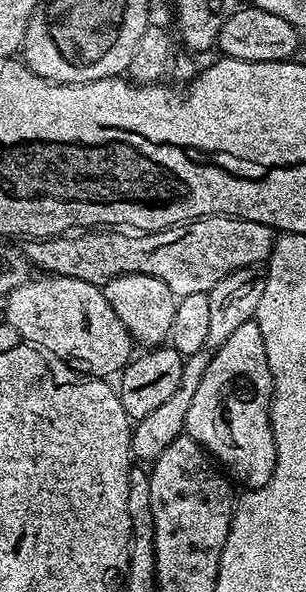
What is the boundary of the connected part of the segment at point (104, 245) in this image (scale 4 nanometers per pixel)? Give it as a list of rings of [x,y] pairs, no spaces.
[[[193,218],[180,226],[167,226],[165,230],[151,232],[121,232],[116,228],[92,228],[87,232],[76,232],[71,236],[42,238],[27,243],[26,257],[33,267],[41,266],[43,273],[58,278],[77,278],[103,287],[110,280],[123,274],[145,274],[154,276],[180,298],[191,294],[207,294],[230,272],[247,266],[260,266],[272,256],[274,231],[269,226],[245,218]]]

